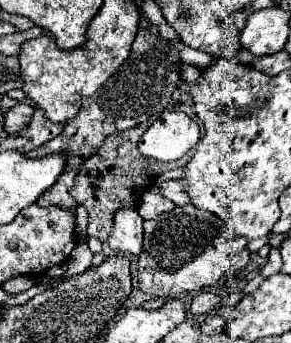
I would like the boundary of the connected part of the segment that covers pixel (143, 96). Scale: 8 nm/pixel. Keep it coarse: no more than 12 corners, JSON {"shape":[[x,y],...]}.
{"shape":[[150,24],[62,134],[26,154],[72,152],[36,204],[74,214],[68,188],[106,136],[150,122],[182,82]]}

